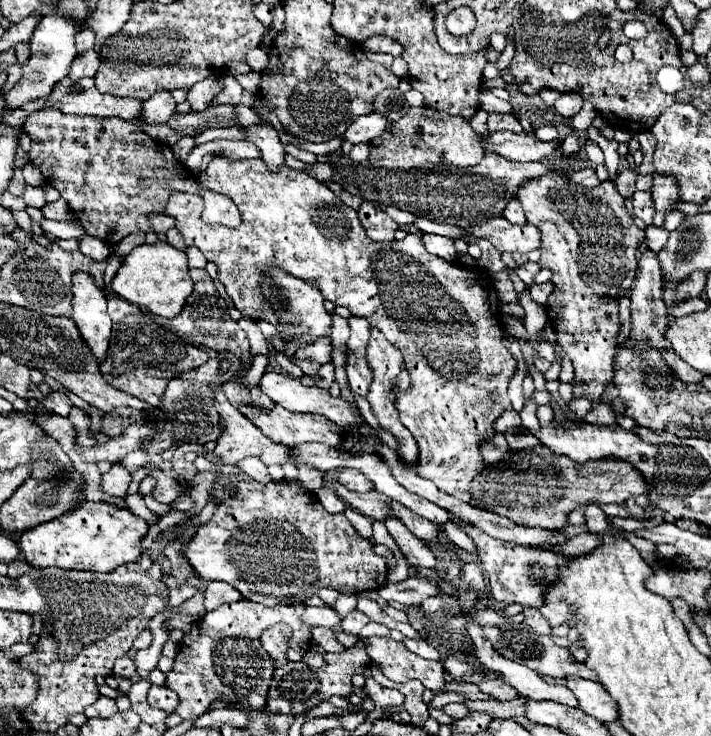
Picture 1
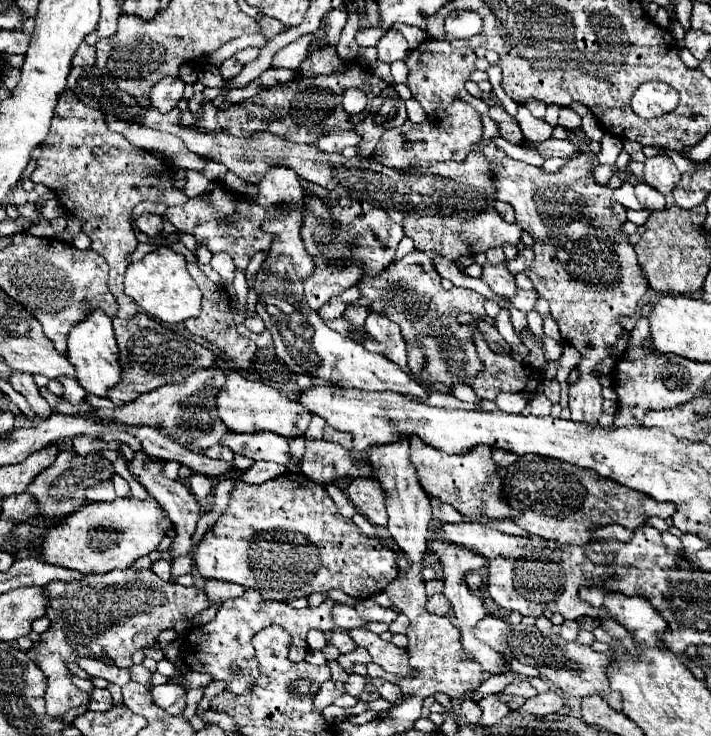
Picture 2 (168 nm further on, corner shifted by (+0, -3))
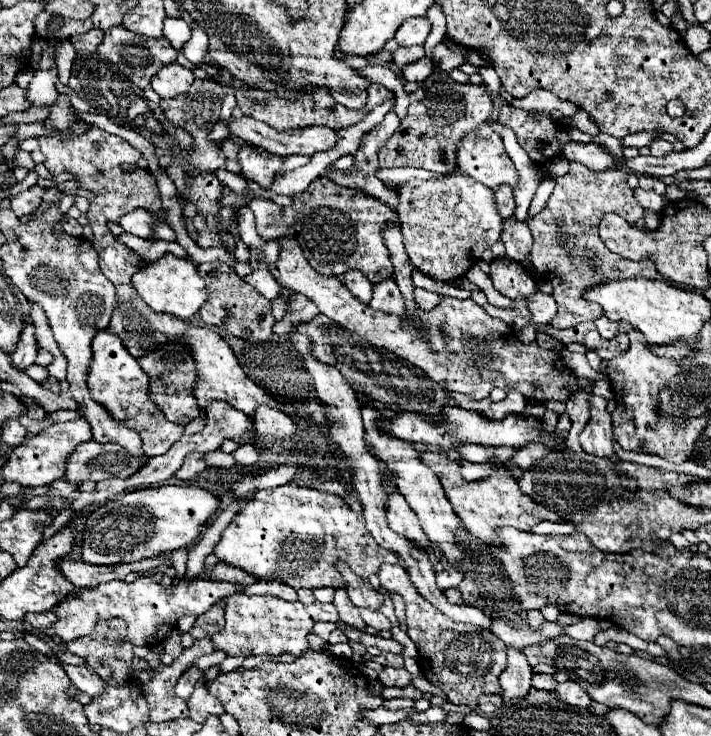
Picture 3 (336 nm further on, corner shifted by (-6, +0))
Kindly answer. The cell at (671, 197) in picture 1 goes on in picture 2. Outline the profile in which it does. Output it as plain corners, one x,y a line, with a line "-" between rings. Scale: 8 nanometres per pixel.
662,153
654,157
646,157
644,165
646,165
644,181
654,189
658,189
662,195
672,193
672,189
680,181
680,171
676,169
674,161
666,153

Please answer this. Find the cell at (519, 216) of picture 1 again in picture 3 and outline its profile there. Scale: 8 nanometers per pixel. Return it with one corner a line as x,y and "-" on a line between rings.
502,186
502,190
496,190
496,206
498,206
498,212
502,214
502,218
512,218
514,216
514,210
516,210
516,204
514,204
514,196
510,192
508,186

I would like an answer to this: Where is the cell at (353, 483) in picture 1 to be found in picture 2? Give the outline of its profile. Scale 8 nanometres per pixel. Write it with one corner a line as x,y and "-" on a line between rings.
374,477
354,479
348,485
348,499
372,525
378,525
378,527
388,525
388,515
384,507
386,493

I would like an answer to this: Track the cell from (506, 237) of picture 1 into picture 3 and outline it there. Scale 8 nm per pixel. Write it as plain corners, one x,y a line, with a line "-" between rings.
460,170
446,178
418,182
412,180
398,192
398,216
402,222
404,248
412,264
442,282
452,282
464,274
482,252
500,240
502,216
496,210
494,192

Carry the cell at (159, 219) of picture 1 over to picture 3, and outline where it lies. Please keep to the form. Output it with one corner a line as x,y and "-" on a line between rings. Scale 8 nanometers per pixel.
138,208
138,210
122,216
120,226
124,228
124,232
130,232
140,238
150,238
150,240
156,240
156,238
174,240
176,238
174,230
162,218
158,218
156,214
144,210
144,208

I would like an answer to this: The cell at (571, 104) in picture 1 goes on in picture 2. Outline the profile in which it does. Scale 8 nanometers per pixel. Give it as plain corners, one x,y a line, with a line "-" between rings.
562,107
560,109
560,125
564,127
564,129
568,129
568,131
576,131
576,129
580,129
580,115
576,113
576,111
572,111
572,109
568,109
568,107

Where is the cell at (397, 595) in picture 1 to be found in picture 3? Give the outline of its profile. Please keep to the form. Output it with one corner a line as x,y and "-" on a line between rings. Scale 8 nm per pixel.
444,570
442,574
436,576
436,584
440,590
446,590
446,588
456,588
460,582
462,582
464,574
460,570

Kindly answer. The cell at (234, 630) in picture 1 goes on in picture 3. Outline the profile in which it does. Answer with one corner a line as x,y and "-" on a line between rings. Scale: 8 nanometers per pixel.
234,594
226,602
226,626
210,636
214,650
222,650
226,656
250,658
250,656
282,656
292,654
294,658
302,656
308,650
308,634
316,622
338,622
338,612
334,604
310,604
286,602
276,596
244,596

